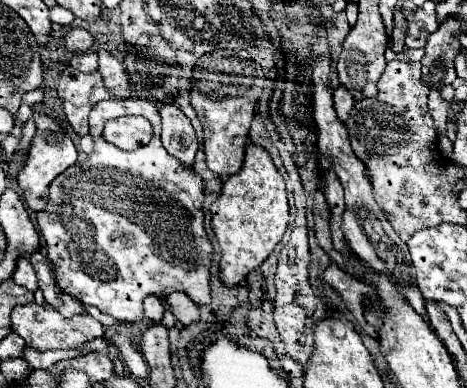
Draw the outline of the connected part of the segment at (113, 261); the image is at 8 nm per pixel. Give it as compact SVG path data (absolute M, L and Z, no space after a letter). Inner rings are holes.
M132 98L98 102L90 112L90 136L94 138L92 154L84 164L74 164L54 178L48 208L36 214L58 286L84 304L96 306L126 322L140 322L144 318L142 302L146 296L160 298L172 292L184 292L196 306L210 304L212 244L204 230L204 182L194 168L184 166L164 150L160 142L160 114L154 102ZM128 115L143 116L154 126L150 144L134 152L124 152L102 138L102 128L108 120Z

